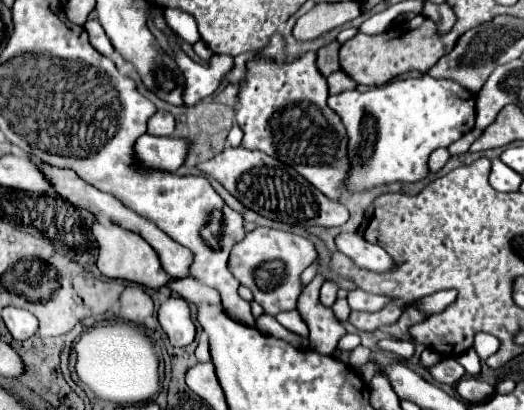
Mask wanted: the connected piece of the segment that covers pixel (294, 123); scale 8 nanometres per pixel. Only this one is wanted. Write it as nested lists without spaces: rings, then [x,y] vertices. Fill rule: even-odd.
[[[307,51],[289,63],[277,63],[267,57],[255,57],[247,61],[245,79],[239,83],[235,121],[243,129],[243,147],[263,151],[283,163],[291,165],[299,175],[303,175],[311,185],[315,185],[329,199],[341,199],[345,195],[345,175],[349,173],[347,157],[347,131],[341,117],[327,105],[329,87],[327,79],[319,73],[315,65],[317,51]]]

